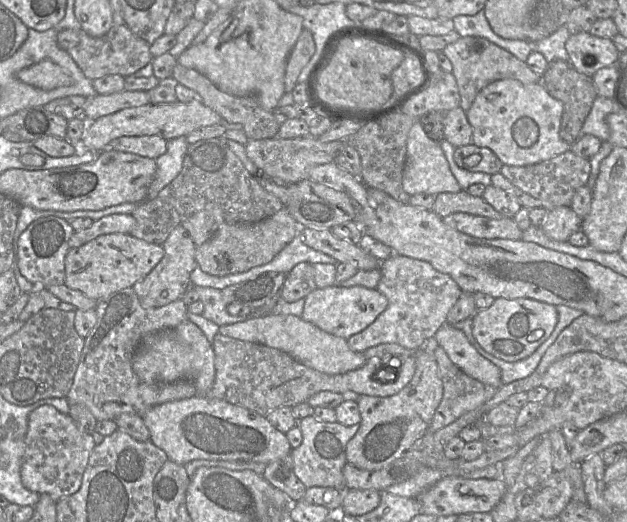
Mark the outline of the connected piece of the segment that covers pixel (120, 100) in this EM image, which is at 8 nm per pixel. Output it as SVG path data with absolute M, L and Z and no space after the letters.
M122 90L111 94L96 94L86 98L84 118L92 122L125 108L139 107L151 102L149 93L143 90Z

